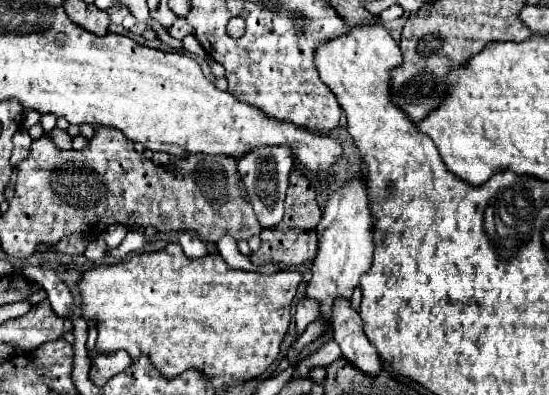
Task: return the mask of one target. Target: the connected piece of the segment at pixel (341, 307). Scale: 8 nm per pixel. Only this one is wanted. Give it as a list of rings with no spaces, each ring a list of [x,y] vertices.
[[[337,300],[337,304],[333,304],[331,328],[335,334],[333,340],[341,346],[345,360],[349,360],[355,368],[359,368],[365,374],[379,374],[381,360],[373,344],[369,344],[363,332],[361,316],[351,306],[351,300]]]

